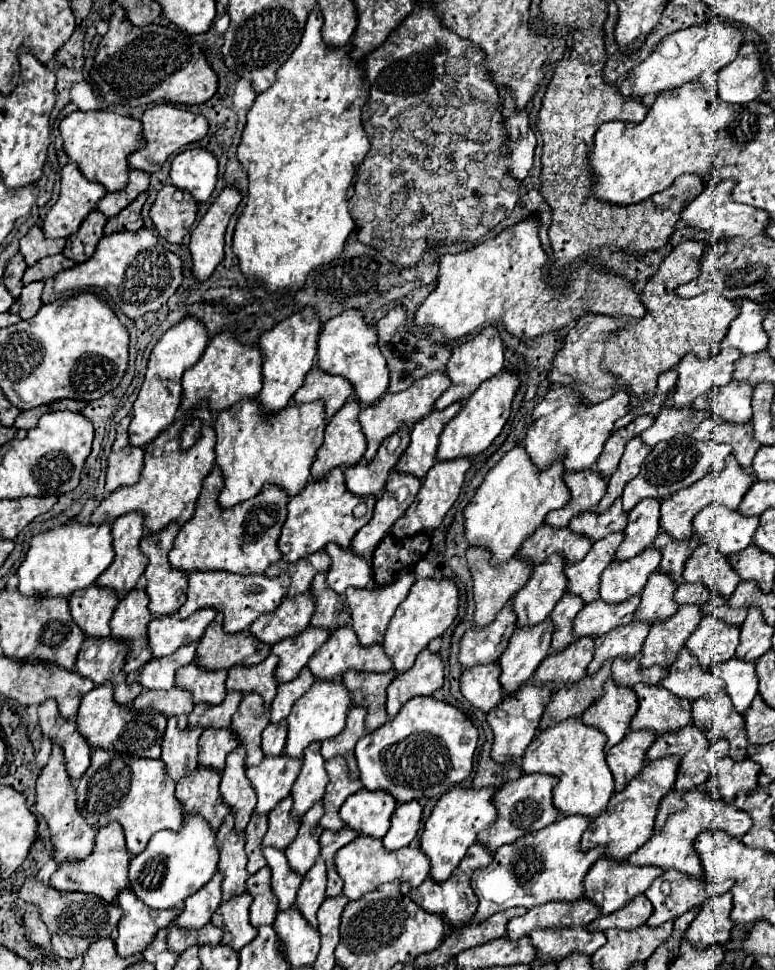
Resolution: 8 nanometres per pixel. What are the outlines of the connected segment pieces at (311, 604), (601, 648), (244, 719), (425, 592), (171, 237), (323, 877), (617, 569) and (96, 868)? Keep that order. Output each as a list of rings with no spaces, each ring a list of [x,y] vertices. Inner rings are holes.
[[[311,591],[301,593],[297,597],[283,597],[279,607],[271,615],[261,615],[257,617],[249,631],[259,639],[269,645],[275,645],[277,641],[285,637],[293,637],[301,633],[311,619],[311,613],[315,609],[315,599]]]
[[[633,621],[595,639],[595,655],[589,663],[587,673],[593,675],[609,657],[625,657],[631,659],[641,653],[645,637],[649,633],[649,625],[645,621]]]
[[[249,693],[243,697],[239,709],[233,715],[231,727],[235,727],[235,735],[239,737],[239,743],[247,749],[247,761],[245,765],[259,765],[263,761],[263,749],[261,749],[261,733],[271,721],[271,707],[263,705],[263,697],[257,693]]]
[[[419,579],[411,591],[409,597],[399,605],[395,615],[391,617],[391,623],[385,631],[385,653],[393,661],[393,667],[397,673],[403,673],[413,667],[415,657],[419,651],[423,651],[431,639],[445,633],[445,629],[455,621],[459,607],[459,589],[451,579]]]
[[[165,185],[157,193],[157,199],[151,205],[149,213],[159,235],[169,243],[181,243],[191,231],[197,217],[197,201],[189,193],[185,193],[181,201],[175,201],[175,191],[175,185]]]
[[[319,857],[315,861],[315,865],[305,873],[303,883],[297,891],[297,907],[303,913],[303,917],[317,927],[317,909],[321,907],[321,903],[325,901],[325,885],[327,885],[327,873],[325,873],[325,863]]]
[[[653,547],[641,551],[631,559],[611,561],[601,575],[601,599],[607,603],[619,603],[641,593],[647,577],[659,567],[659,563],[661,555]]]
[[[109,823],[99,829],[95,847],[87,859],[75,861],[75,863],[61,863],[57,865],[57,871],[51,875],[49,883],[51,887],[59,891],[83,891],[83,893],[95,893],[105,901],[113,901],[121,889],[129,885],[127,871],[129,871],[129,851],[125,847],[125,837],[123,829],[119,823]]]

